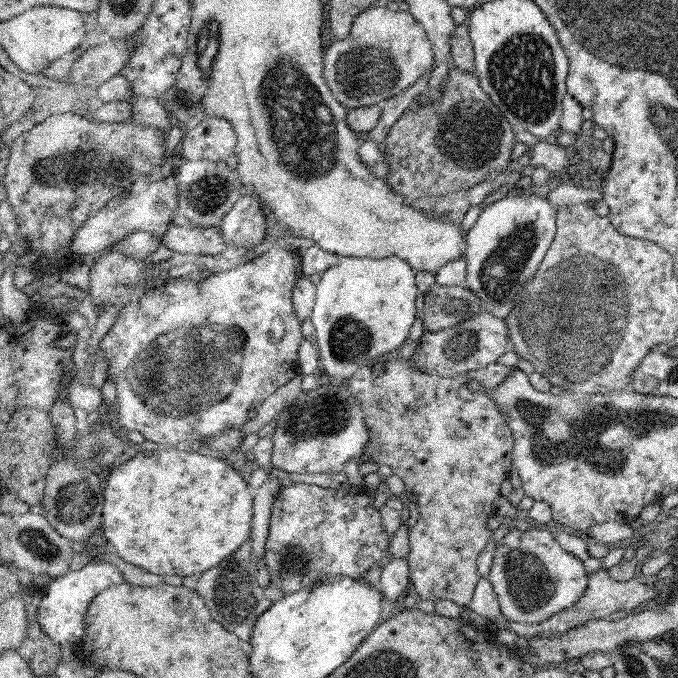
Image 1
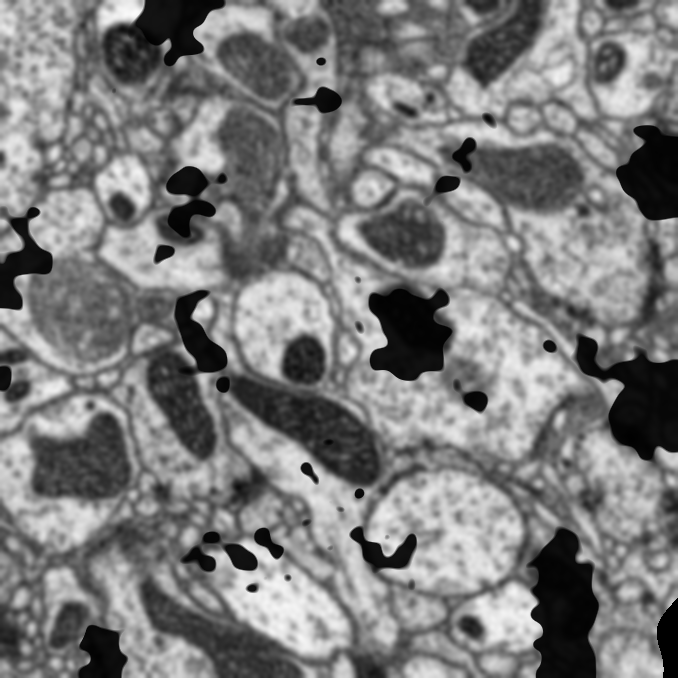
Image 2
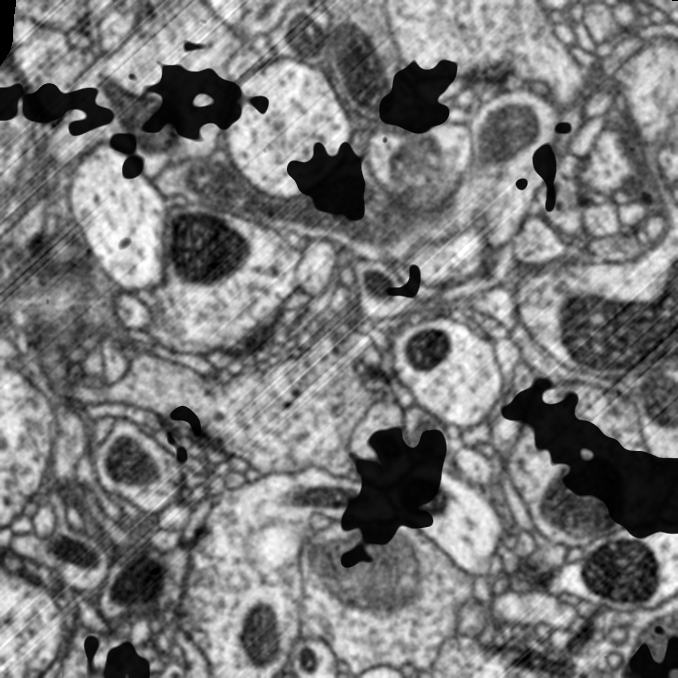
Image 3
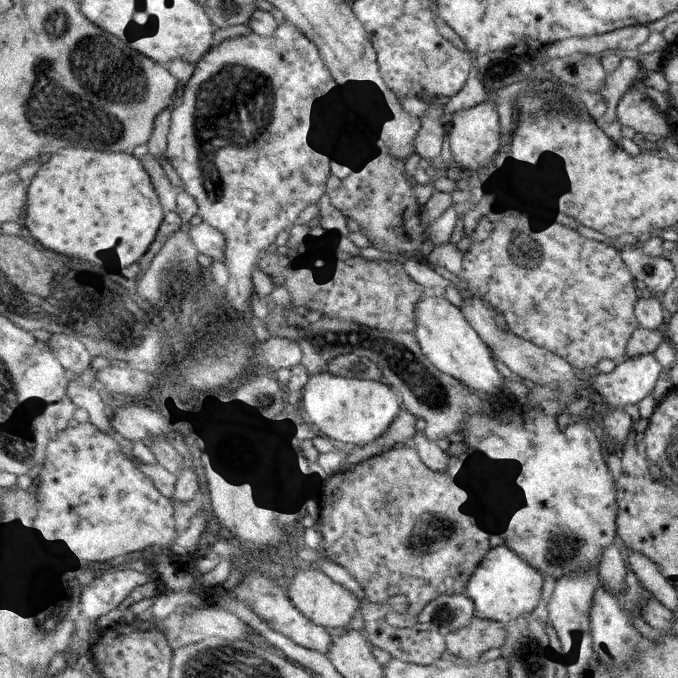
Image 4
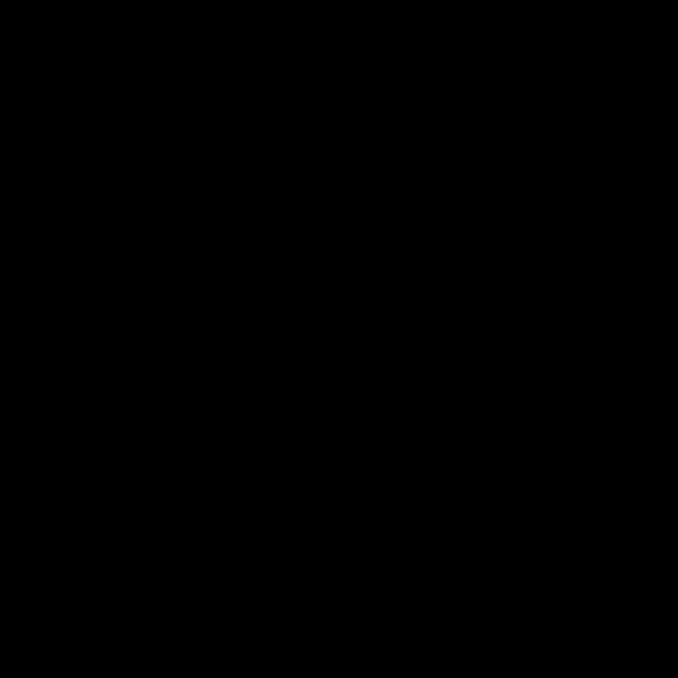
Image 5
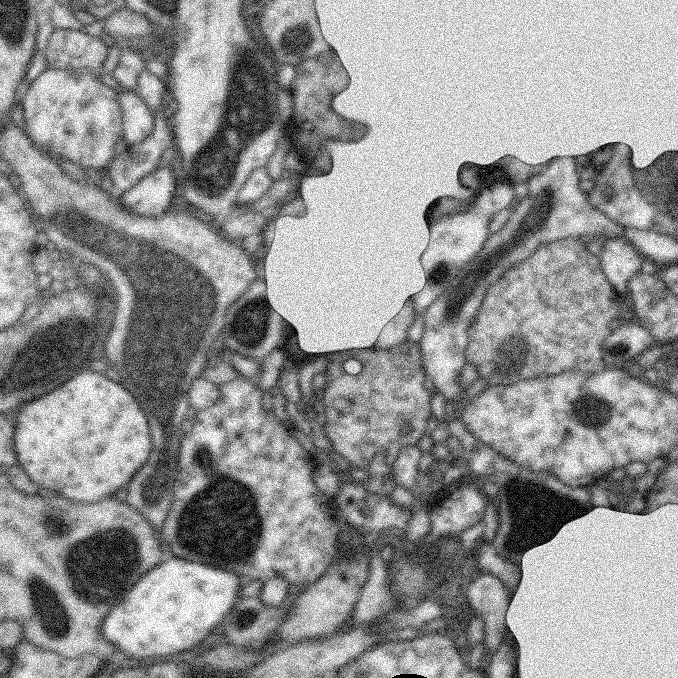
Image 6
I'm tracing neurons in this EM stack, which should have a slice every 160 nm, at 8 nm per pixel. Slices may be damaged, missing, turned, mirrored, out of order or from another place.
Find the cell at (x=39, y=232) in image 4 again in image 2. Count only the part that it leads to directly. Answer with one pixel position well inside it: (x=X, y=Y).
(x=446, y=533)

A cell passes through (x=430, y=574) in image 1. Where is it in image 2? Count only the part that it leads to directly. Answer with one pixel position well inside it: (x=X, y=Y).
(x=172, y=394)

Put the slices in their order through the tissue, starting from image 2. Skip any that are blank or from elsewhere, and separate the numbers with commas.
2, 1, 3, 6, 4

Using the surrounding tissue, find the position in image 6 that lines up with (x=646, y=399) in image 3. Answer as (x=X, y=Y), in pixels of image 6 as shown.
(x=310, y=49)

